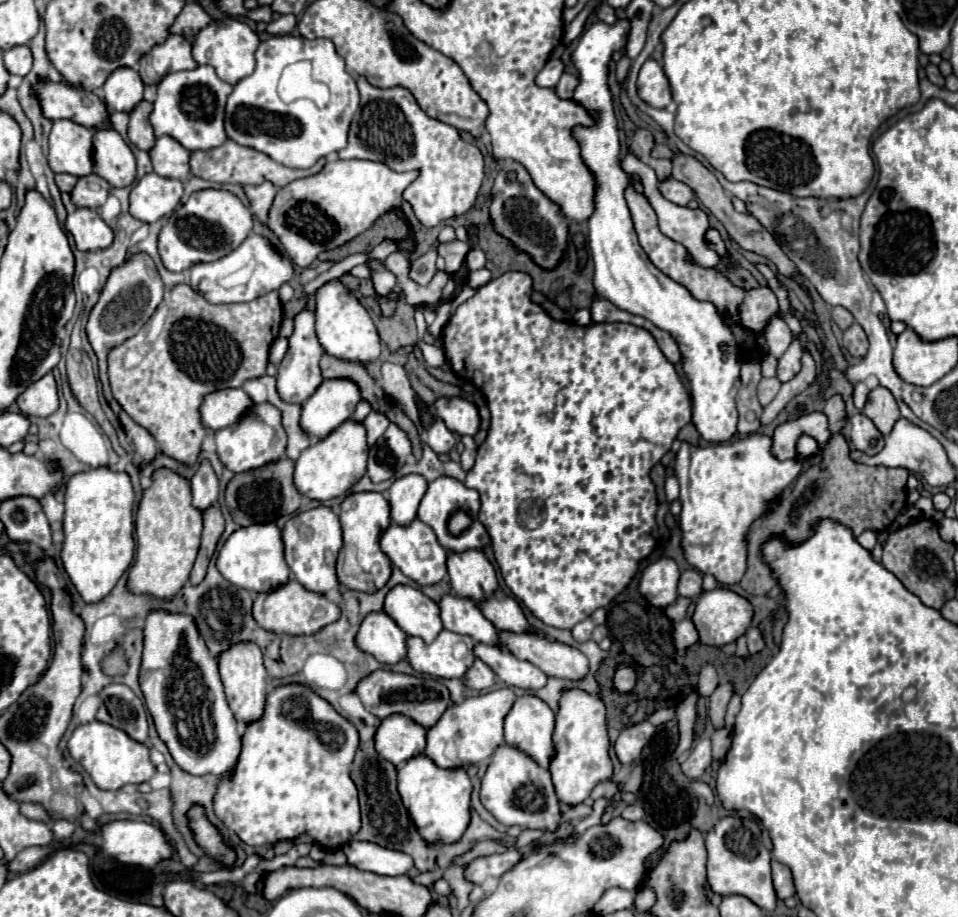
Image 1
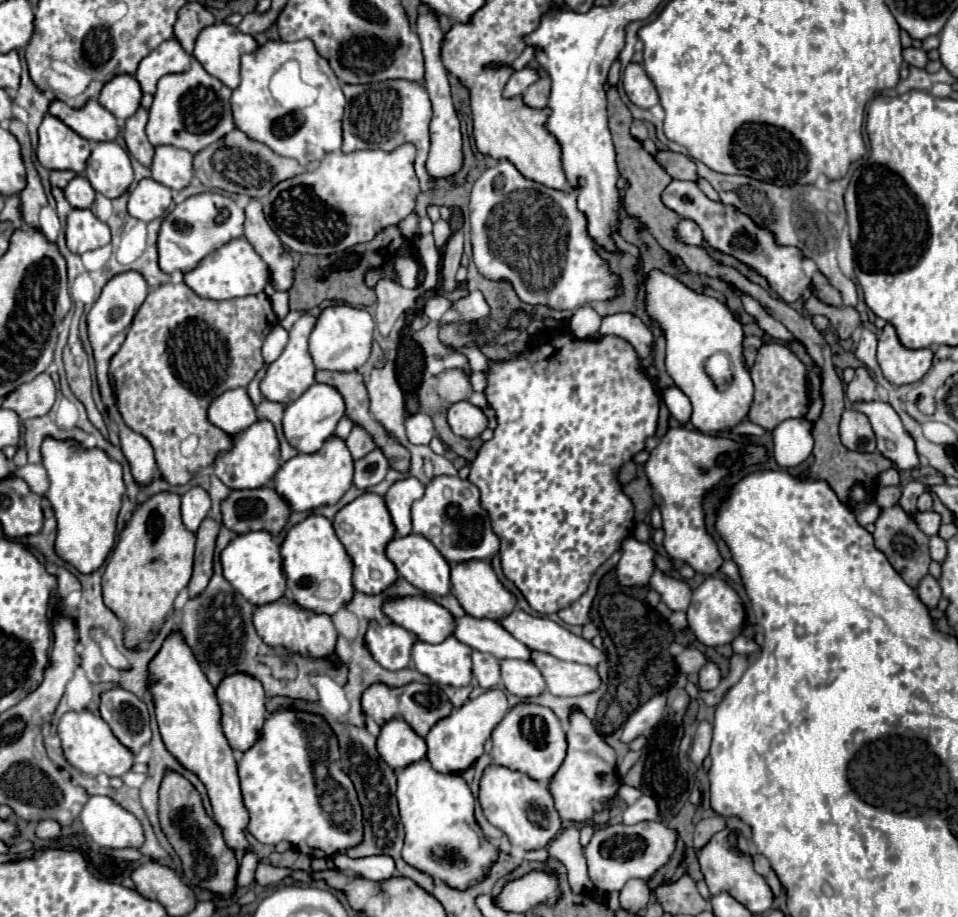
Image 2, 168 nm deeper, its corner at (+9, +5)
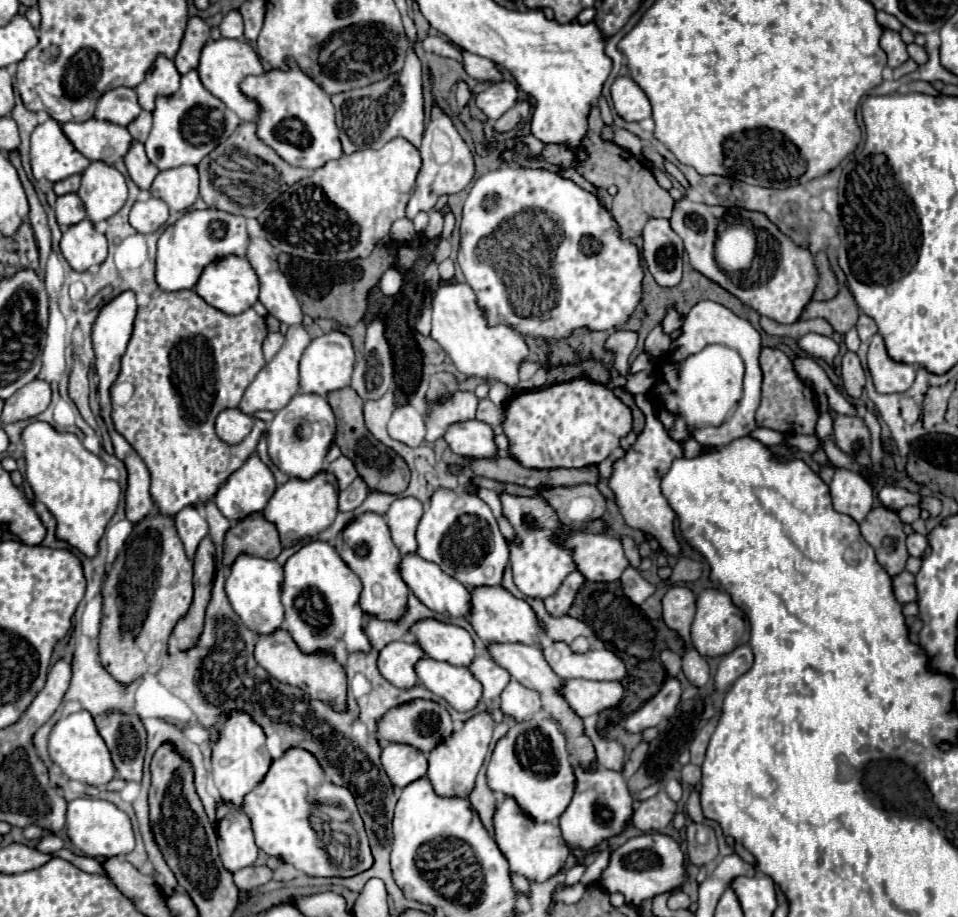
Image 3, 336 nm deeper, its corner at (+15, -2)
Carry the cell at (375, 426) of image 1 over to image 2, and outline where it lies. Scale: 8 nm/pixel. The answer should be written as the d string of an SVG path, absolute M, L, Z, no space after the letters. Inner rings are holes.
M355 423L351 435L347 437L347 447L349 447L351 455L355 459L359 459L359 457L365 457L375 447L375 441L373 441L373 437L361 425Z

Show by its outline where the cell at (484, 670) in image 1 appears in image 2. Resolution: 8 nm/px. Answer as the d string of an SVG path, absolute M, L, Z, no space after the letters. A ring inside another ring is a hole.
M473 651L473 677L477 679L479 687L493 689L499 685L499 661L489 653Z

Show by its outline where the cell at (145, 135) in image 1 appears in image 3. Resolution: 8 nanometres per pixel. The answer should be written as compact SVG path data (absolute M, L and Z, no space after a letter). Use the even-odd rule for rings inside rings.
M133 142L133 148L129 148L129 152L125 156L125 166L127 166L127 172L129 172L131 180L141 190L149 190L155 176L159 174L159 168L149 164L149 158L145 156L145 150L143 150L141 142Z

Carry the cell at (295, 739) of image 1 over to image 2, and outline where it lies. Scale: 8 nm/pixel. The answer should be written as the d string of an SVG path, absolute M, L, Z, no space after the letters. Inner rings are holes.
M275 709L267 719L265 719L265 725L255 741L255 745L251 745L247 751L243 751L241 759L239 759L239 779L241 779L241 795L243 795L243 805L249 813L249 825L247 825L247 831L261 843L267 843L267 845L277 845L279 841L289 841L293 847L297 847L297 851L301 853L307 853L309 857L331 857L339 851L345 851L353 845L357 845L361 839L363 839L363 819L361 819L361 807L359 807L359 801L357 801L357 793L355 793L355 787L351 783L351 779L339 769L337 765L337 759L339 759L339 741L337 741L337 735L335 731L331 729L331 725L325 721L323 715L315 715L315 713L307 713L307 711L297 711L297 709Z

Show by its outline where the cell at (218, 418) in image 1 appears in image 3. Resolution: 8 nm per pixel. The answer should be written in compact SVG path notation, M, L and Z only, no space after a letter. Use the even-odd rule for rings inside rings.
M237 408L223 410L223 412L217 416L217 424L215 424L217 436L219 436L223 442L229 442L229 444L239 444L239 442L243 442L243 438L251 432L251 428L253 428L253 416L243 414L243 412L237 410Z

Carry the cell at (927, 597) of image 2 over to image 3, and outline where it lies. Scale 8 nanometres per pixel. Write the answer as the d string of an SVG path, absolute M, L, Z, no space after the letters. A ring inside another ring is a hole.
M903 570L897 576L893 576L893 594L897 598L897 602L905 604L905 602L915 602L917 594L913 588L913 574Z

